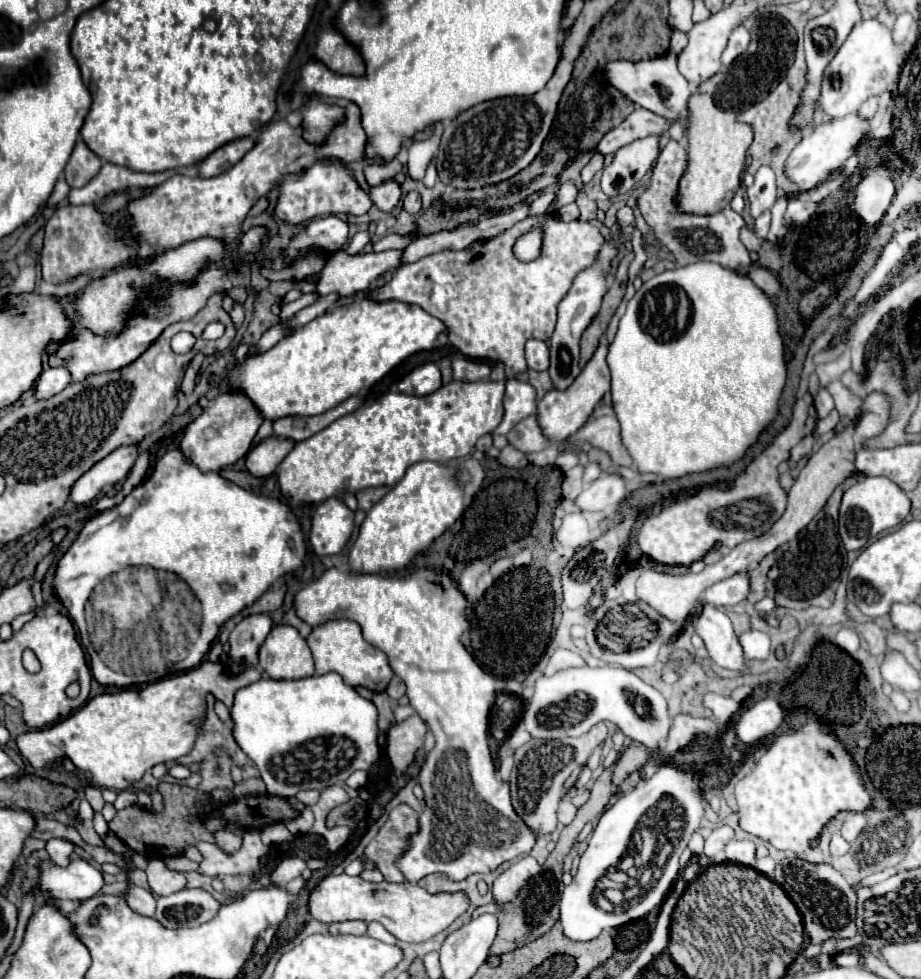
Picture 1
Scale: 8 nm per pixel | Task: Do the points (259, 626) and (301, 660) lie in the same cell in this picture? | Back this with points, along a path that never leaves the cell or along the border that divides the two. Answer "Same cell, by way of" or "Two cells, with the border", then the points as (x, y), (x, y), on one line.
Two cells, with the border (258, 667), (260, 647), (264, 644), (264, 641), (266, 640), (266, 637), (268, 637), (269, 632), (272, 630), (273, 625)

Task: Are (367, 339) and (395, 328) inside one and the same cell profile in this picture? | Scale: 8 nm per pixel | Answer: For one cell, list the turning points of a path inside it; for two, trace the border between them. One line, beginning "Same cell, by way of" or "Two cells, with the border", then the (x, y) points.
Same cell, by way of (381, 333)

